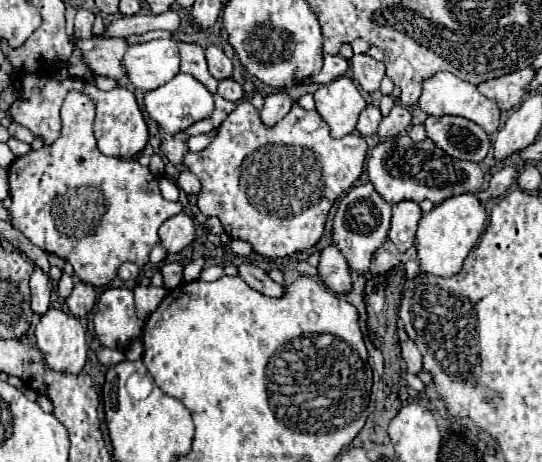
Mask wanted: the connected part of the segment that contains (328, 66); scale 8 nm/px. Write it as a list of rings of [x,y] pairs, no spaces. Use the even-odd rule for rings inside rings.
[[[326,54],[320,74],[312,76],[312,80],[316,84],[328,84],[328,82],[336,80],[338,76],[344,76],[348,72],[348,68],[350,68],[350,64],[348,64],[348,60],[344,56],[340,56],[340,54],[336,54],[336,56]]]

